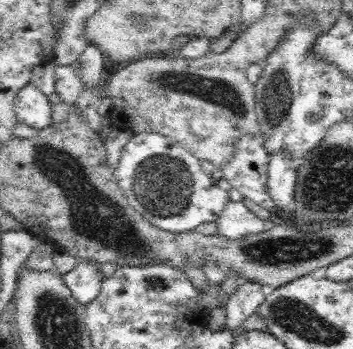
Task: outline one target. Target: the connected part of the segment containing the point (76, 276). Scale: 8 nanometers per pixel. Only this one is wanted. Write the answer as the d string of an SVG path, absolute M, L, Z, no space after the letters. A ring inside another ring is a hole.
M84 260L79 261L71 271L62 274L62 282L68 285L72 296L85 306L98 296L105 277L103 271L100 271L100 263Z

